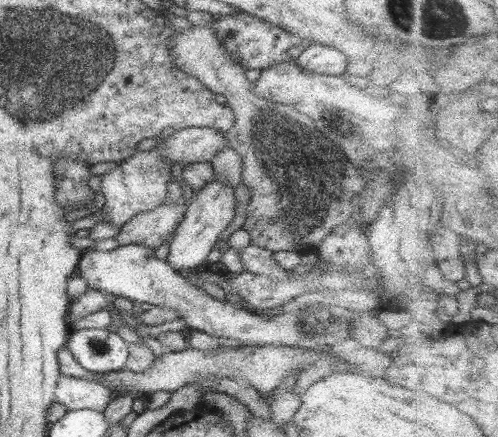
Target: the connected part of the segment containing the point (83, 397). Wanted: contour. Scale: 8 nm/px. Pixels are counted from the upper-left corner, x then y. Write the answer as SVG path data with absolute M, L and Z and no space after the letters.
M63 375L57 381L54 400L68 411L96 410L102 413L113 402L112 392L104 385Z

